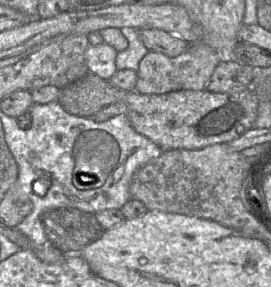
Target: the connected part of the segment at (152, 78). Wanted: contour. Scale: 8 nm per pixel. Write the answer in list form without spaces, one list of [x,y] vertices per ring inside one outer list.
[[[204,43],[189,44],[185,52],[174,58],[162,53],[148,51],[139,63],[135,91],[142,95],[150,95],[180,90],[206,89],[214,69],[221,61],[221,54]]]

